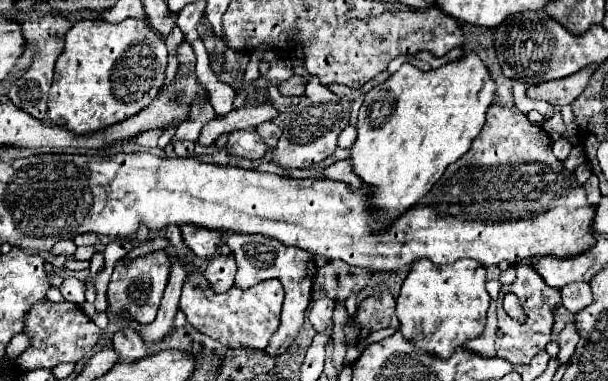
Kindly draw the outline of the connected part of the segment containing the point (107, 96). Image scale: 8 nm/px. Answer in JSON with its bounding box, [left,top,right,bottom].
[49,18,167,134]

